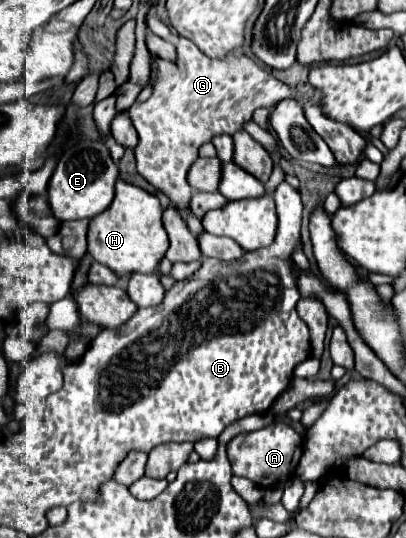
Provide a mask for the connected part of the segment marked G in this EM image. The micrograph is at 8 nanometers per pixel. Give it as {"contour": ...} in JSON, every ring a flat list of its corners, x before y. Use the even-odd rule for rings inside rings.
{"contour":[[180,38,176,44,176,60,156,60,156,82,154,82,154,94,144,102,144,104,134,104,130,106,130,118,138,130,140,142,136,144,136,162,138,162,138,172,154,184,158,190,162,190,176,206,180,212,186,210,190,196,194,190,186,182,186,174,190,170,190,164,198,160,198,148,204,142,210,142,212,136,216,134,234,134,236,130,242,128,246,120,252,118,256,108,274,108,276,102,284,98,296,98,300,96,292,92,286,84,276,80,270,72,262,70,250,56,228,56,226,60,214,60,208,58,198,50,196,44,192,44,186,38]]}

